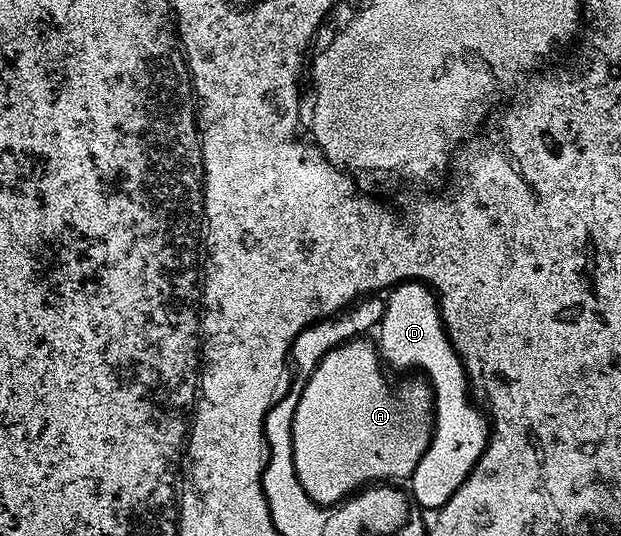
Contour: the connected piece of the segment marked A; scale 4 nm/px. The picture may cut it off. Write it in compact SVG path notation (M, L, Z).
M349 339L342 345L336 345L328 353L321 357L316 364L316 370L312 372L312 385L308 385L308 393L304 393L304 398L300 400L300 413L296 413L296 426L292 432L294 448L296 449L296 465L300 465L300 477L304 477L304 485L312 489L312 497L320 497L320 501L332 501L332 497L340 497L344 489L354 491L354 487L359 485L367 486L368 481L392 481L395 477L408 479L415 474L418 463L426 451L426 447L432 438L432 426L434 424L434 410L432 407L432 386L419 376L412 375L409 381L404 381L396 390L392 390L390 382L384 378L386 374L385 366L378 352L377 346L372 345L368 339Z

